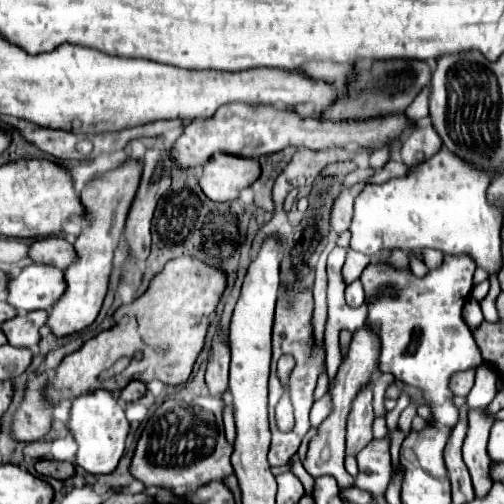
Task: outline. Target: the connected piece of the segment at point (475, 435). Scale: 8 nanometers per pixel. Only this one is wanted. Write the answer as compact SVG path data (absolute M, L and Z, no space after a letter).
M482 409L470 411L470 427L468 427L466 443L462 447L464 463L472 475L474 493L478 499L484 499L492 487L492 475L490 475L492 461L490 461L488 451L486 451L488 433L490 433L492 423L494 423L494 419L484 417Z

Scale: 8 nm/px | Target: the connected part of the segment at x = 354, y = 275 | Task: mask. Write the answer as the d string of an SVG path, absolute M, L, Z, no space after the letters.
M348 249L346 263L344 263L344 269L342 269L344 281L346 283L352 283L354 279L358 279L368 263L370 263L370 257L368 255L362 255L362 253L356 253L354 249Z

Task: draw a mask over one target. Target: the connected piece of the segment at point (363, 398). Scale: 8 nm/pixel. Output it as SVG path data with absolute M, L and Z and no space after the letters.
M372 383L366 385L352 401L346 421L346 454L358 455L372 441Z

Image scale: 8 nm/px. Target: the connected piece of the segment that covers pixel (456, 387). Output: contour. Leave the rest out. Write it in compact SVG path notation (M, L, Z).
M462 371L454 375L454 379L450 381L450 389L454 391L454 395L460 397L466 397L472 387L474 387L474 371Z

